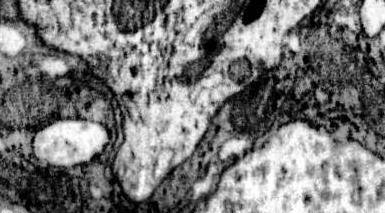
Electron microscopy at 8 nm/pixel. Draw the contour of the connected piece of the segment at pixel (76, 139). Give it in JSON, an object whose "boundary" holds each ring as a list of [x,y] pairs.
{"boundary":[[[57,118],[48,125],[38,128],[32,141],[33,154],[38,161],[52,167],[70,169],[76,165],[88,165],[98,159],[104,149],[112,145],[110,129],[88,129],[88,119]]]}

